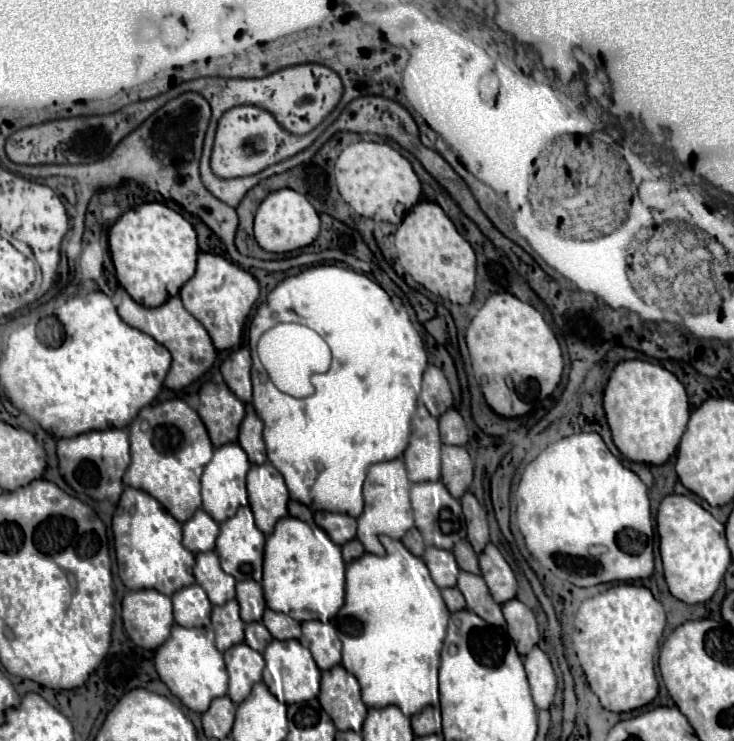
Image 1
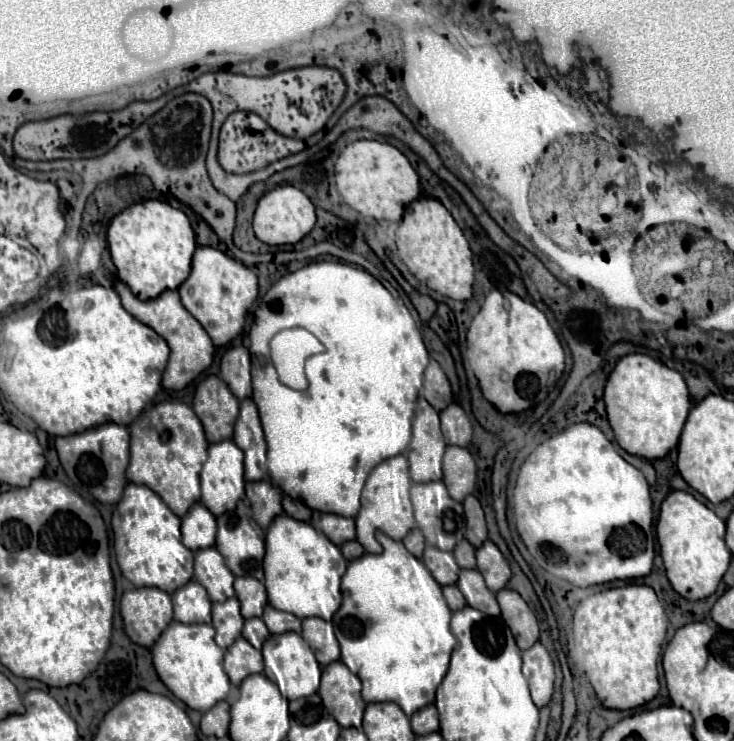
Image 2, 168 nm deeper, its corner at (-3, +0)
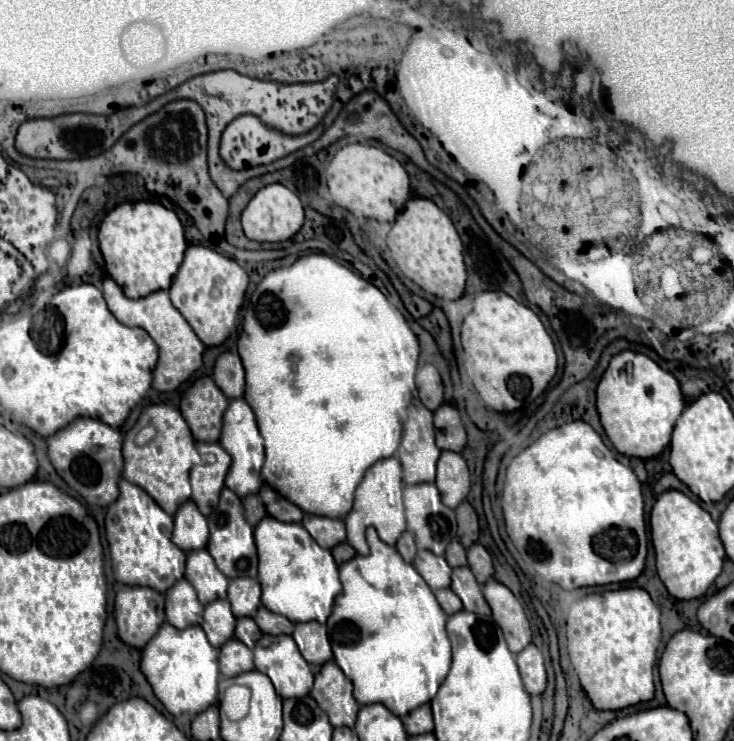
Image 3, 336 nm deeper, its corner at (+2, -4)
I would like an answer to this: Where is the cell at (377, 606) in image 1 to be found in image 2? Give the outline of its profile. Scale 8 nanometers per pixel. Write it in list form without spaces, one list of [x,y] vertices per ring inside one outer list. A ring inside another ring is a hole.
[[[377,532],[375,538],[383,544],[383,552],[363,554],[363,558],[357,558],[347,566],[343,576],[343,604],[333,616],[335,636],[341,644],[343,664],[355,672],[363,684],[363,700],[367,704],[395,702],[407,716],[411,716],[419,708],[435,702],[435,690],[449,668],[449,658],[457,644],[449,628],[451,610],[443,600],[441,586],[425,564],[403,546],[403,542],[391,540],[383,532]]]

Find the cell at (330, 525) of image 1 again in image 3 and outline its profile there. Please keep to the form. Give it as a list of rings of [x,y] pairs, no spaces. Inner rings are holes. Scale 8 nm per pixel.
[[[304,514],[302,526],[310,532],[310,536],[322,548],[334,548],[336,544],[346,540],[346,526],[342,520],[330,520],[326,516],[310,516]]]

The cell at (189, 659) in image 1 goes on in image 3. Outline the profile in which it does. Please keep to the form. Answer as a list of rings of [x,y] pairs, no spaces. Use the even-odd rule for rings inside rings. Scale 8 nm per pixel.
[[[164,622],[154,638],[144,646],[140,670],[152,686],[156,698],[172,716],[198,714],[208,706],[216,704],[218,698],[218,650],[208,642],[200,626],[190,626],[184,630],[174,628]]]

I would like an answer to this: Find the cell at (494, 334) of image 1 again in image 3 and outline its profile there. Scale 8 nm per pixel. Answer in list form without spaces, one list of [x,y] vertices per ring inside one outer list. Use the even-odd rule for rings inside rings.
[[[486,290],[474,298],[472,312],[464,318],[462,324],[462,348],[464,366],[468,370],[468,376],[472,378],[476,392],[482,396],[486,406],[496,412],[512,412],[536,400],[556,374],[556,348],[540,318],[528,306],[516,302],[502,290]]]

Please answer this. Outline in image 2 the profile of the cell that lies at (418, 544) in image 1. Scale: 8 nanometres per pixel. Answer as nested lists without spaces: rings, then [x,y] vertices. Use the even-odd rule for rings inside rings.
[[[413,528],[413,530],[403,538],[403,544],[405,544],[405,548],[407,548],[415,558],[421,558],[421,556],[423,556],[425,538],[423,538],[423,534],[421,534],[419,528]]]

